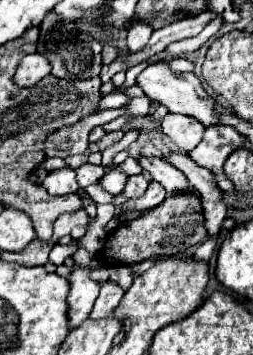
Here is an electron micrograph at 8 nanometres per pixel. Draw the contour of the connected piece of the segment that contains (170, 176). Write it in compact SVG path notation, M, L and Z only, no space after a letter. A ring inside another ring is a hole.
M142 157L142 159L140 159L140 165L142 165L142 169L150 171L150 173L152 173L152 179L158 181L166 191L170 191L170 195L194 191L192 185L188 183L186 175L184 175L182 171L174 169L172 165L166 165L166 161L162 161L162 159Z

